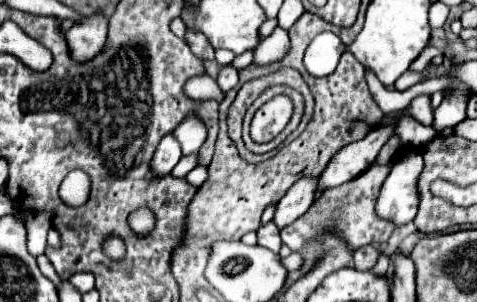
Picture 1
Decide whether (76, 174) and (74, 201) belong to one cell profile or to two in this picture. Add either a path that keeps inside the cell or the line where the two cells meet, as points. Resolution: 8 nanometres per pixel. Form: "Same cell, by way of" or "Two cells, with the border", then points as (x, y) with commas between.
Same cell, by way of (75, 188)

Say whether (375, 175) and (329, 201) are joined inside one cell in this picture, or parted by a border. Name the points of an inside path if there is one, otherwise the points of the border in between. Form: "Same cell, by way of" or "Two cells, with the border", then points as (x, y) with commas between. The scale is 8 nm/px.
Same cell, by way of (340, 203)

